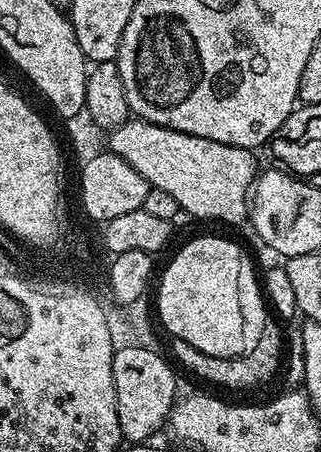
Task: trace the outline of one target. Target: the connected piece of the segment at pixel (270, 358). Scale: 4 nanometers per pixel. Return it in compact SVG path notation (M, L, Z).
M268 306L261 311L261 325L259 329L253 331L251 345L242 355L236 355L233 359L211 357L199 349L195 349L195 345L187 345L187 341L182 339L174 338L172 344L174 355L172 358L178 364L181 362L191 374L198 375L203 382L214 383L217 387L226 387L229 391L249 391L252 387L267 382L276 371L278 374L283 363L283 327L271 314Z

